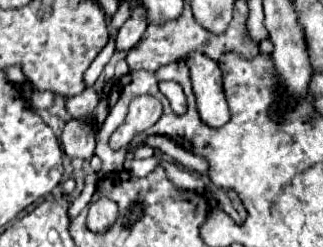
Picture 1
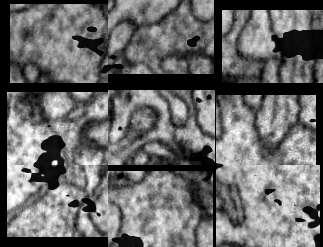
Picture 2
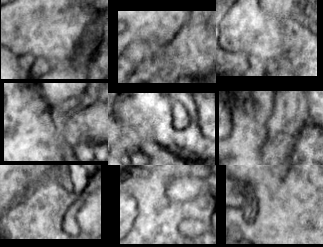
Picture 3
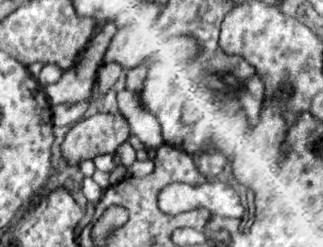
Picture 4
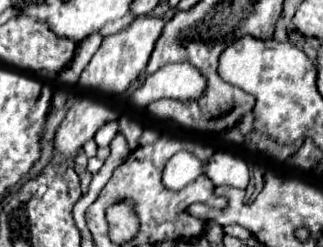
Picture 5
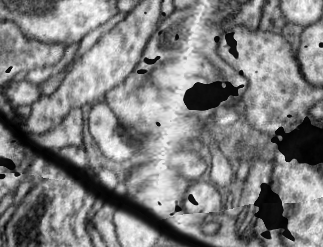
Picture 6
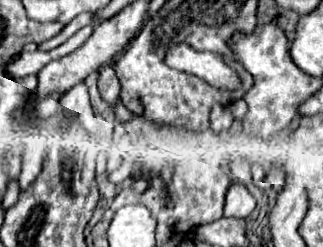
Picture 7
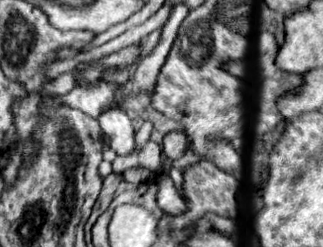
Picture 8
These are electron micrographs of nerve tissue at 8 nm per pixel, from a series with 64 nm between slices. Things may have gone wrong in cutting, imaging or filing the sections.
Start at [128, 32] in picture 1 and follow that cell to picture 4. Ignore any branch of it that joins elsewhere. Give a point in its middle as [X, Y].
[110, 73]

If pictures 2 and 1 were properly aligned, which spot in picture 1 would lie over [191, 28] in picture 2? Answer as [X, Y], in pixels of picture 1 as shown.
[193, 37]

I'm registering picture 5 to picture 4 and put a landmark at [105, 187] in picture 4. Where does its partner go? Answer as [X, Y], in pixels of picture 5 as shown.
[106, 165]

